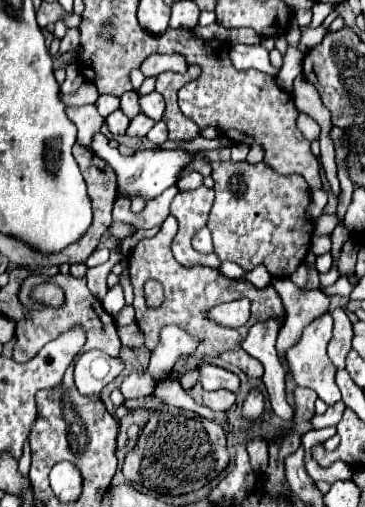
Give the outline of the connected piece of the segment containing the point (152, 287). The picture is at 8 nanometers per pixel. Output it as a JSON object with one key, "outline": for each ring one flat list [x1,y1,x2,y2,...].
{"outline":[[149,280,145,284,145,296,147,296,147,306,151,306,151,308,159,306,163,302,163,288,161,288,161,284,157,280]]}

